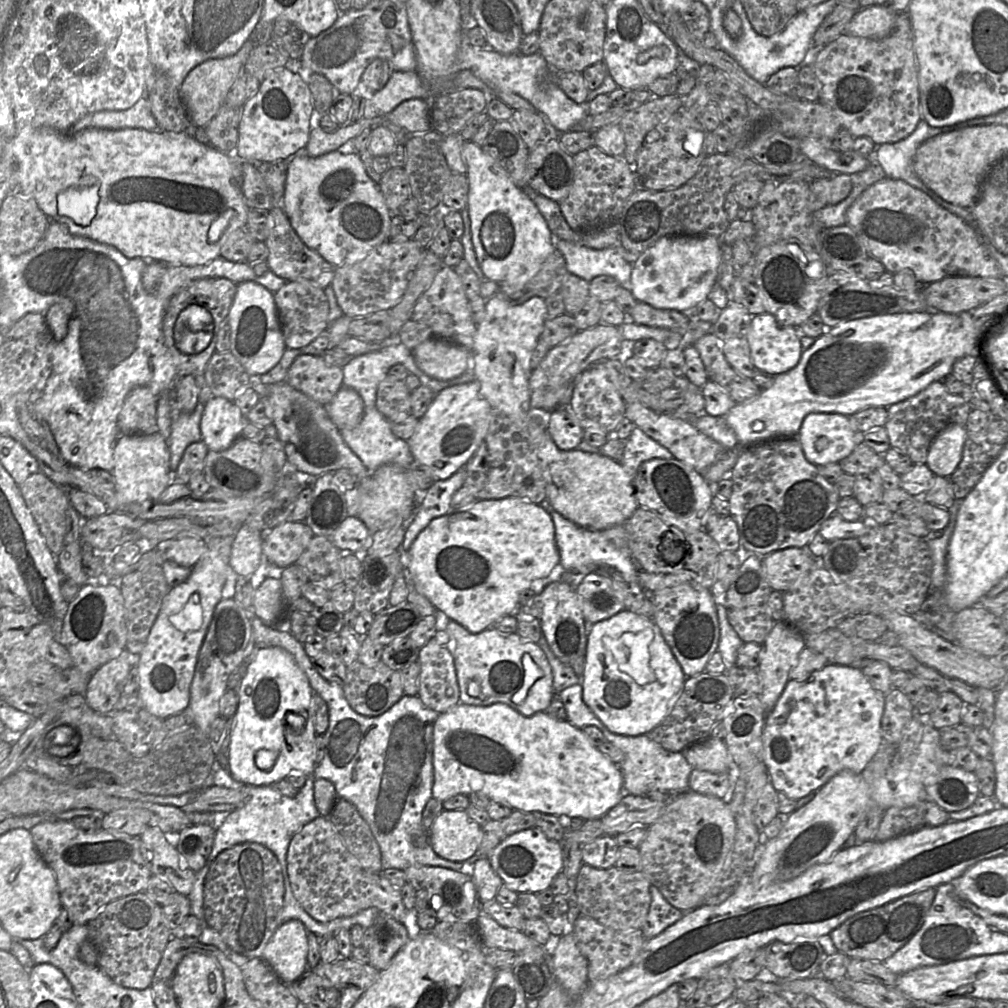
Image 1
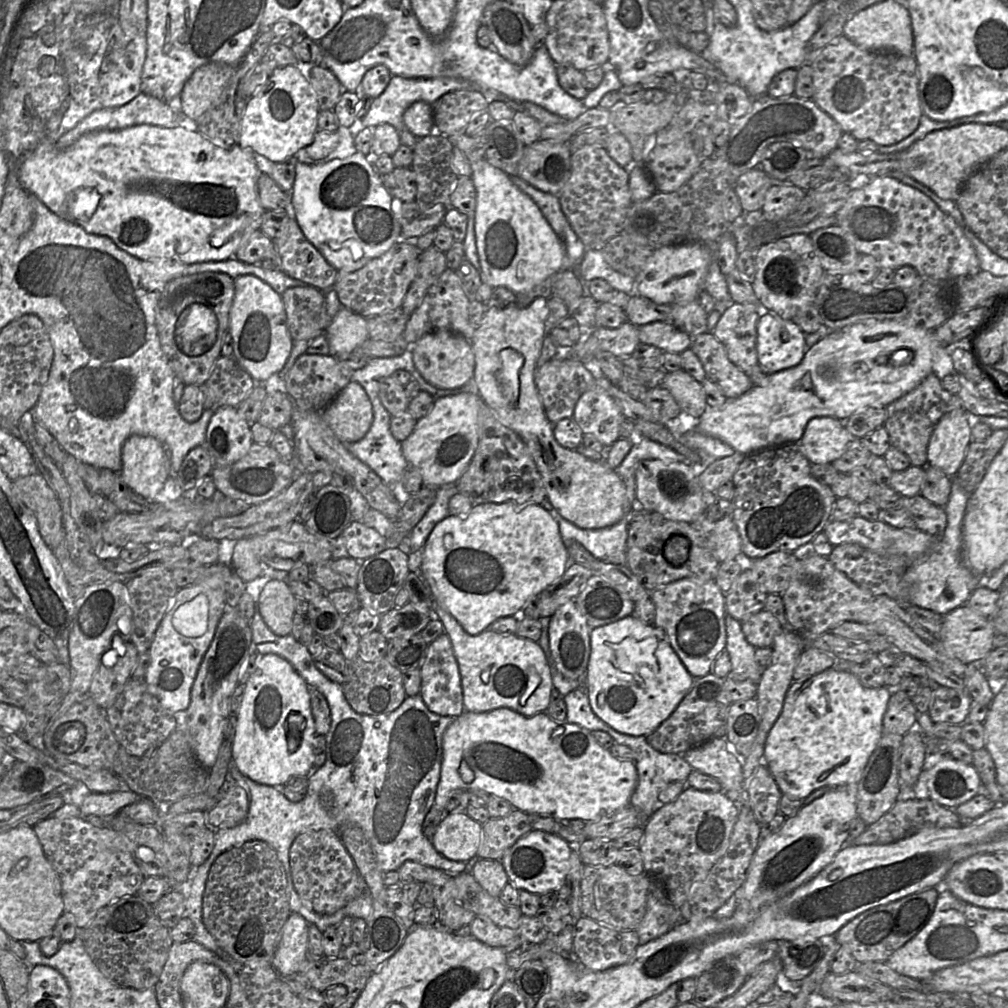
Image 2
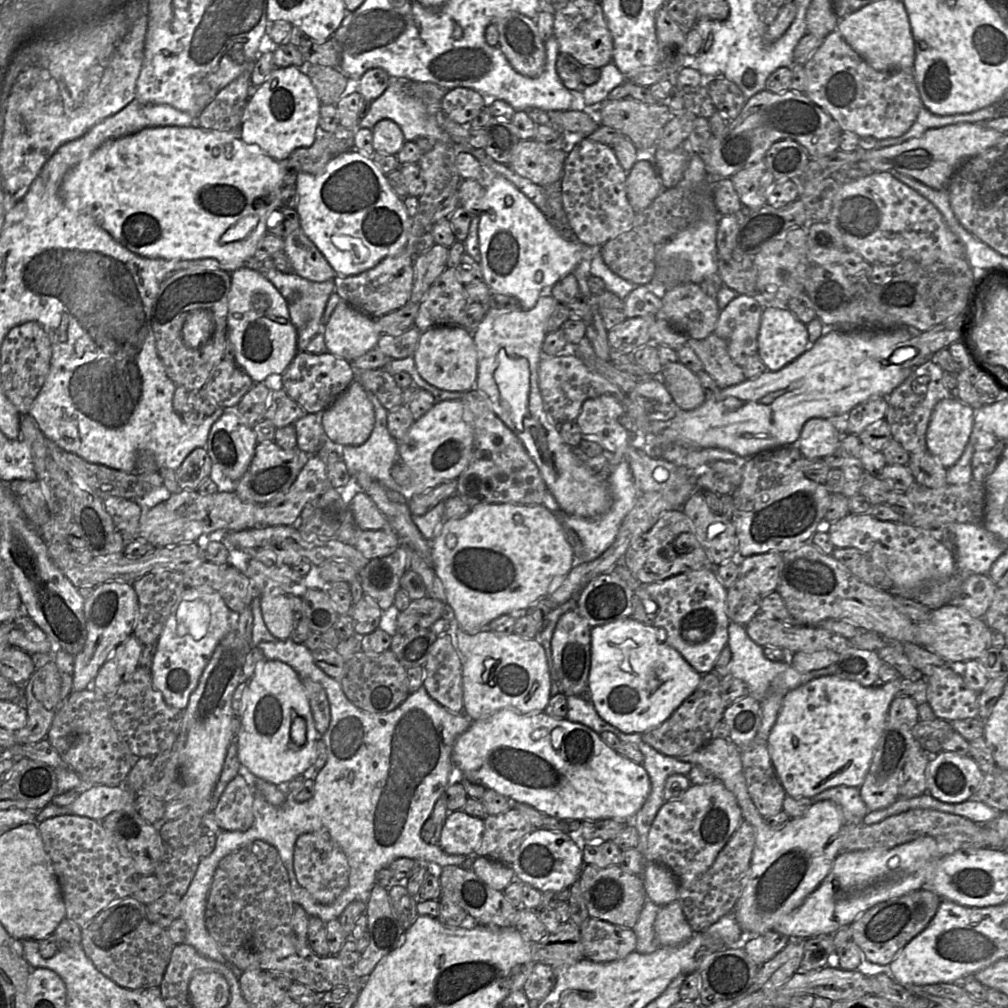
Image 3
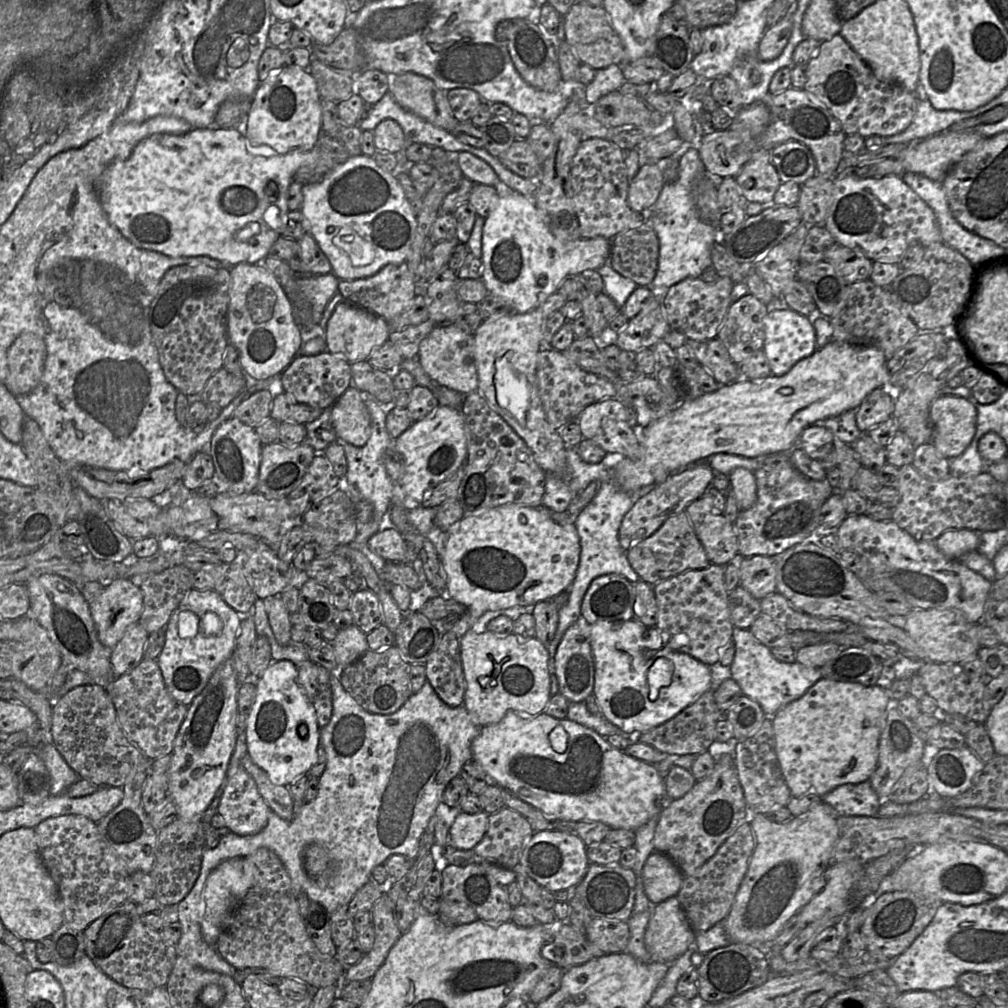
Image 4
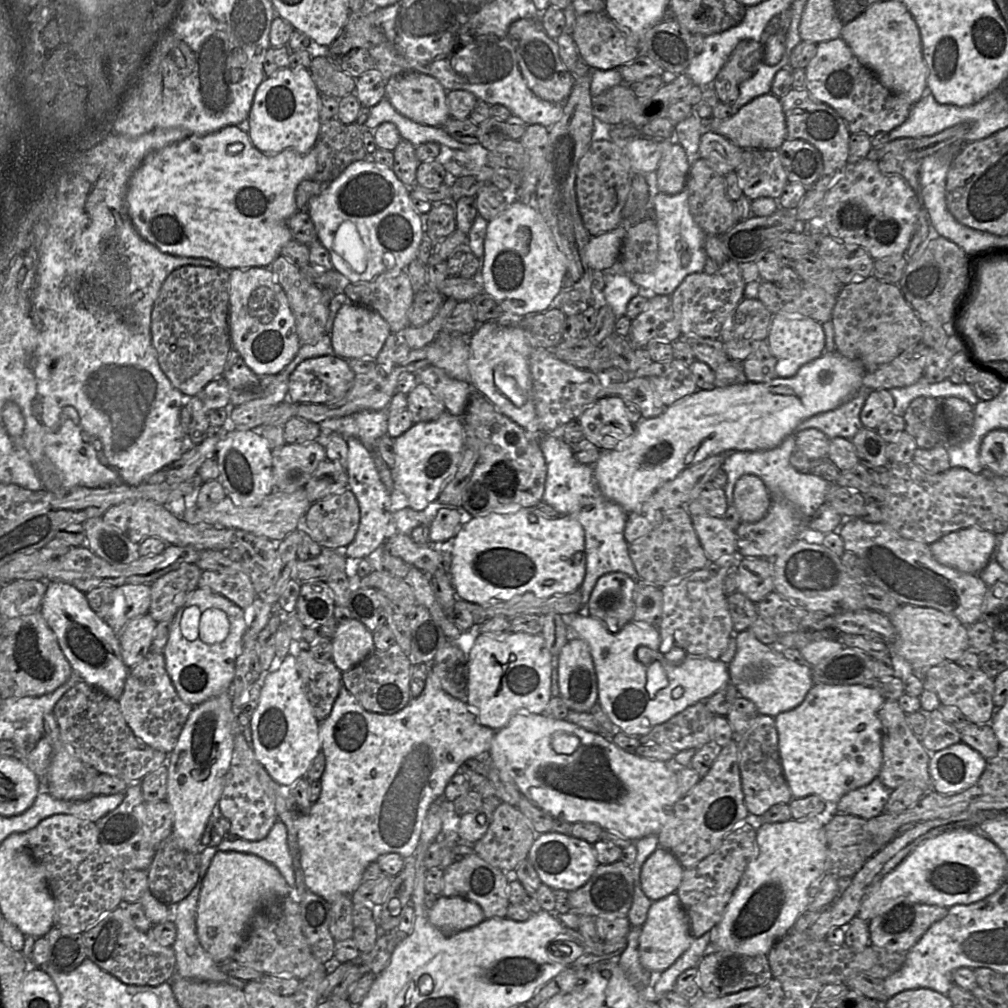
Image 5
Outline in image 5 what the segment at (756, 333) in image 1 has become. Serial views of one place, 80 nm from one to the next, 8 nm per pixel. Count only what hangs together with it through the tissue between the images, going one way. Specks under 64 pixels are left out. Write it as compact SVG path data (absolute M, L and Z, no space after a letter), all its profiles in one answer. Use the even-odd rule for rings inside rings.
M799 313L774 314L767 341L772 355L776 358L775 370L780 378L793 377L803 365L825 352L825 332L822 324Z

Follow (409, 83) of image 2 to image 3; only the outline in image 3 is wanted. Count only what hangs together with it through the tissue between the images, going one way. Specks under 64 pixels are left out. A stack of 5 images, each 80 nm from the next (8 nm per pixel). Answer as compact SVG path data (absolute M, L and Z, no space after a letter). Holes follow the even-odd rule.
M391 79L386 90L375 101L371 101L367 115L358 123L358 128L372 129L383 119L394 121L401 129L405 141L415 141L419 137L431 138L435 142L452 143L449 135L438 125L435 116L427 112L427 106L419 98L408 94L406 82L410 80Z

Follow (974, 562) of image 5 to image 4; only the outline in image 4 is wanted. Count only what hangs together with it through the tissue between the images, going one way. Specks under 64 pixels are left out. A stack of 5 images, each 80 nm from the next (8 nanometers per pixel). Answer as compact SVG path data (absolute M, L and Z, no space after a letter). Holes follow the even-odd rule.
M970 529L948 530L935 540L937 548L949 559L959 560L962 555L977 551L981 532Z

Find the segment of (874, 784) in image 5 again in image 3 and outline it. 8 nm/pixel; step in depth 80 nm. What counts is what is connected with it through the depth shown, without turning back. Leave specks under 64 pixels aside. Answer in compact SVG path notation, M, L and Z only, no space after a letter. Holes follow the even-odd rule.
M838 786L823 791L812 798L812 804L818 801L831 800L839 805L846 816L848 824L859 824L870 812L856 787Z

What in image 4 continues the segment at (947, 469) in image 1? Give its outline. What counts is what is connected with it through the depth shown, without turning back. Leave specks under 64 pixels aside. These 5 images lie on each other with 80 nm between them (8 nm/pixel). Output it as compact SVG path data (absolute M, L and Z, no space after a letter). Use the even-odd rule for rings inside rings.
M941 395L931 405L932 444L944 457L961 455L977 427L977 406L972 398Z

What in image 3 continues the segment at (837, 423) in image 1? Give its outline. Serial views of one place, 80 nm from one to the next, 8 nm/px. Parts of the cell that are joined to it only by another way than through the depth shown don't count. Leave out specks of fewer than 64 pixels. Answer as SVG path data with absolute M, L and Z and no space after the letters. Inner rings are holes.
M811 418L804 424L797 446L808 459L825 459L837 450L843 435L836 422Z

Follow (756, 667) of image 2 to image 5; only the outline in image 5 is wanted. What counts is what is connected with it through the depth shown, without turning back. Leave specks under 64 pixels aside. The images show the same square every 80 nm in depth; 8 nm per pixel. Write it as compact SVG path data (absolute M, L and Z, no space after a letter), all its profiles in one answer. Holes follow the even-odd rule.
M749 629L735 633L736 654L728 664L730 683L733 684L741 697L752 701L760 715L768 715L775 718L778 714L790 711L799 706L805 699L809 690L813 687L812 666L800 665L787 660L782 649L777 646L769 646L760 642Z

